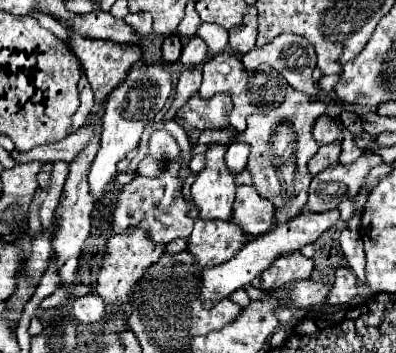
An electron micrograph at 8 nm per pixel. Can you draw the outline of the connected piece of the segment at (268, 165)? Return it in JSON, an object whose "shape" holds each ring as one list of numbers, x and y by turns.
{"shape":[[292,91,278,109,250,115,246,119,246,131,236,137,236,141,250,145,248,171,252,175,252,185,260,197,268,199,276,207,276,225,284,225,288,223,288,219,294,219,306,205,308,185,312,179,306,171,306,163,318,151,310,129,314,119,326,109,328,103,310,101,304,93]]}

